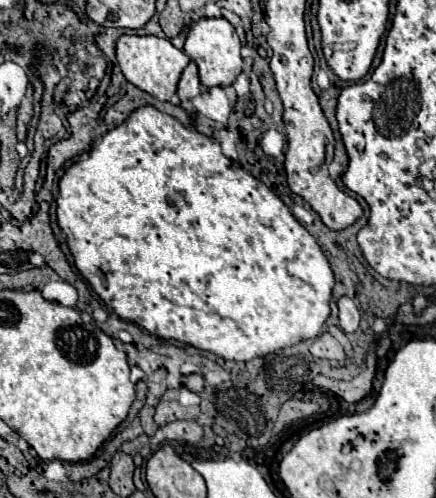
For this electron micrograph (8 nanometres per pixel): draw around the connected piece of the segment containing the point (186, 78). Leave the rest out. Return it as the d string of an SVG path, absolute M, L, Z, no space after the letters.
M194 61L188 63L188 67L184 69L182 77L180 77L180 83L178 83L178 95L182 99L182 107L194 115L194 105L192 105L192 99L196 95L202 93L202 83L198 79L198 67Z

